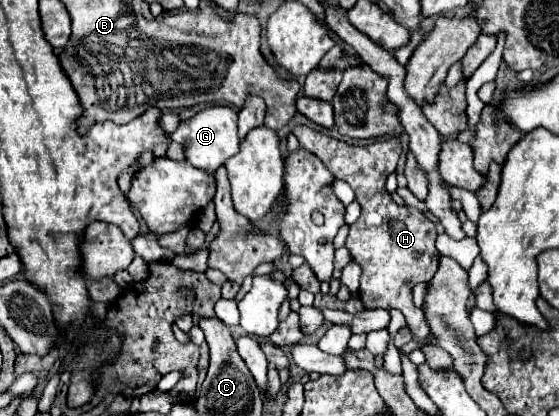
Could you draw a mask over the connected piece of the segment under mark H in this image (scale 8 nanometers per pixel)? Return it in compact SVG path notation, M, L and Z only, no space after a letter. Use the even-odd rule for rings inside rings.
M297 125L293 129L293 135L299 139L301 147L317 155L337 179L347 181L353 187L357 201L361 203L361 217L353 225L349 225L349 235L345 241L345 247L349 249L353 261L357 261L363 267L359 289L361 301L365 303L365 307L401 309L407 319L407 327L411 329L413 341L425 339L429 335L429 327L425 323L423 311L413 307L411 289L413 285L431 279L437 271L437 231L435 225L419 209L407 209L397 205L385 189L385 179L389 173L395 171L401 155L399 139L393 137L387 141L375 141L369 147L361 147L333 139L325 133L319 133L303 125Z

